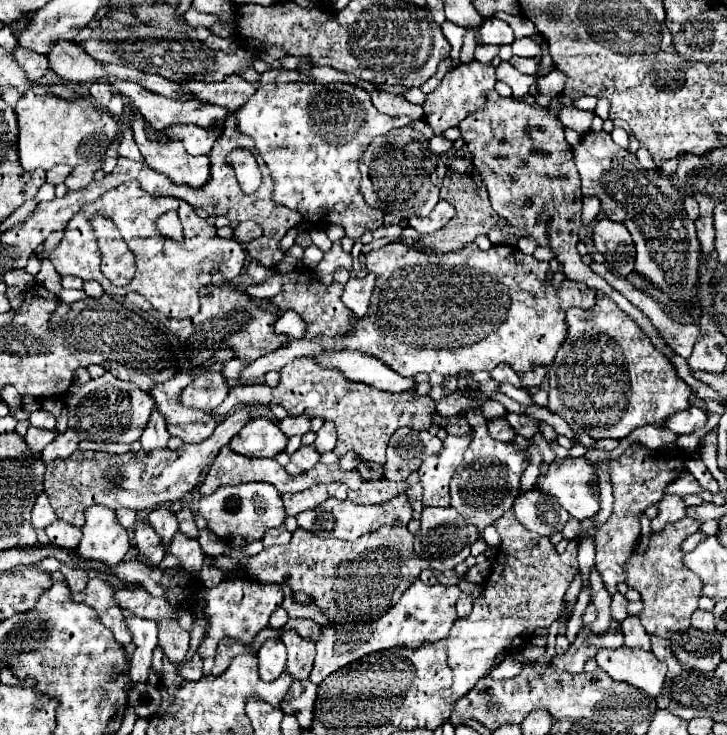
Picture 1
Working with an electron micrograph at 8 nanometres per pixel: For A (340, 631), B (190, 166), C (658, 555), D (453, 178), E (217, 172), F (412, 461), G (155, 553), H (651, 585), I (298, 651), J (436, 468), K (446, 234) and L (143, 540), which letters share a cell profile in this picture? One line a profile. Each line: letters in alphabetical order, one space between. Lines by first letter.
A
B
C H
D K
E
F
G L
I
J

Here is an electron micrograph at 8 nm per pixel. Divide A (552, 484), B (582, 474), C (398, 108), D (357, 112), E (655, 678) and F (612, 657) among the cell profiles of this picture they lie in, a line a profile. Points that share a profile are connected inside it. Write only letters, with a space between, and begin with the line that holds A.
A B
C
D
E F

